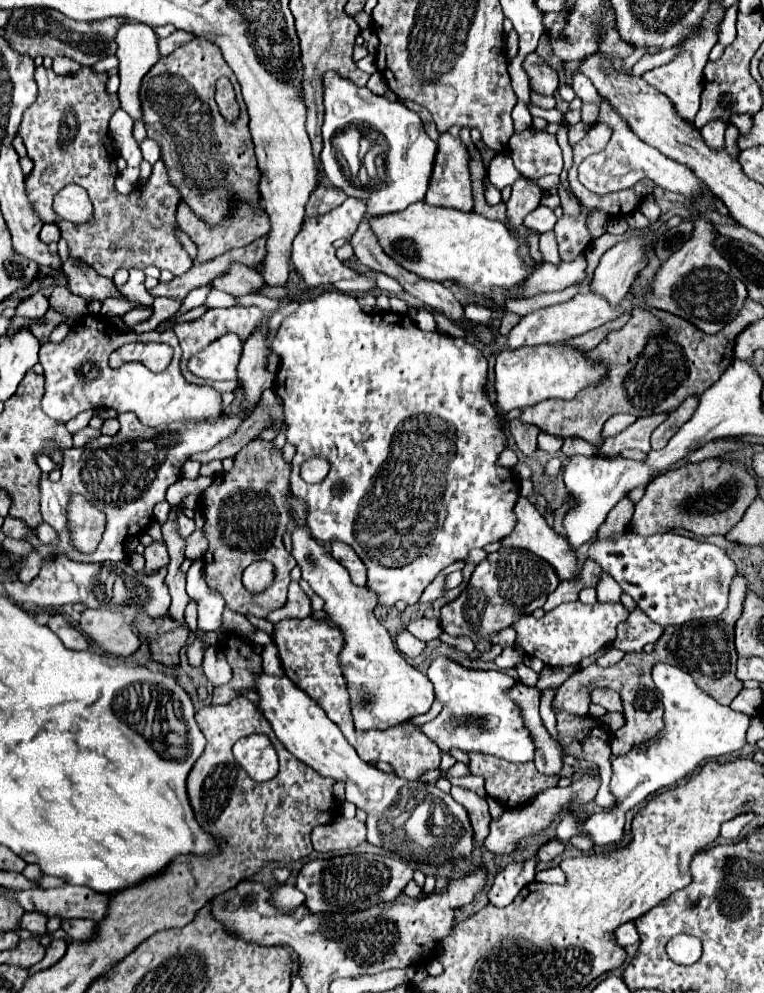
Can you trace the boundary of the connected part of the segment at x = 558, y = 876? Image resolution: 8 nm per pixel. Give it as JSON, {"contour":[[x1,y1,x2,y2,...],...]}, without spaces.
{"contour":[[553,867,553,869,545,869,545,871,539,871,535,875,537,881,543,881,543,883,559,883,563,885,565,883,565,873,561,871,561,867]]}

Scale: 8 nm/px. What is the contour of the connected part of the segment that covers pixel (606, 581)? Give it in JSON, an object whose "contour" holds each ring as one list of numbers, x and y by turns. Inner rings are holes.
{"contour":[[607,573,601,575,601,581,597,585,597,601,599,603,619,603,621,587,615,583,613,577,607,577]]}

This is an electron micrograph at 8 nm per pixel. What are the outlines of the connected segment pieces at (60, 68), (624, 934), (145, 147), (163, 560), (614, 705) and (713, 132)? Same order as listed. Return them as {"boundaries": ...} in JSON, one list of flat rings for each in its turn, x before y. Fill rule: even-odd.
{"boundaries":[[[65,57,53,59,53,71,55,71,55,73,73,73,73,71,77,71,79,67,81,67,79,63,73,63,71,59,65,59]],[[629,921,629,923,623,923,623,925,619,925,617,929,615,929,615,941,617,941,617,945,619,947,629,947,629,945,633,945,633,943,637,943,639,941,639,935,635,933,635,925]],[[145,139,145,141,141,143,141,151,143,151,143,159,149,161,151,165,161,159,161,149,159,149,159,147,155,145,155,141,151,141,151,139]],[[155,541,153,545,149,545,145,549,145,573,155,573,161,567,165,567,169,563,169,555,167,555,167,545,161,541]],[[595,689,595,693,591,693,591,701,599,703,607,711,619,711,619,713,623,711,621,695,617,691,611,691,611,689]],[[713,119,713,121,709,121,709,123,701,129,701,135,703,135,703,139,707,141,707,145,711,145,713,149,723,149,723,147,725,147,725,141,723,141,725,127,727,127,727,123,725,123,723,119]]]}

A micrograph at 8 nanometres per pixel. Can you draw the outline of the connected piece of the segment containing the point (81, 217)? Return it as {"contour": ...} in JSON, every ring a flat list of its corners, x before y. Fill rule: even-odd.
{"contour":[[67,185,65,189,61,189,55,195,53,209,61,219,67,219,77,225,87,223,93,215,93,207,87,197,87,191,79,185]]}

